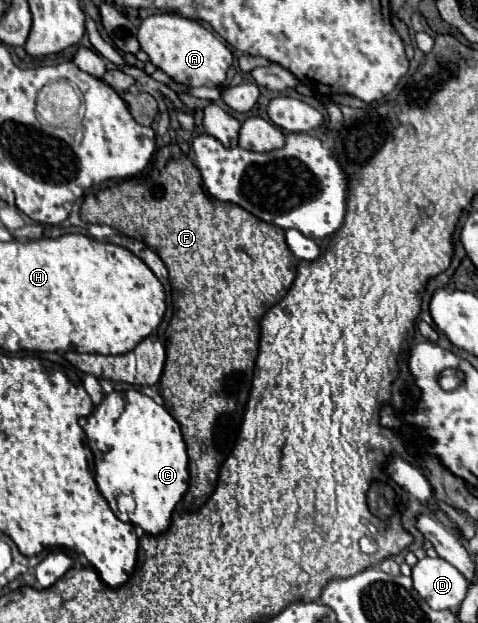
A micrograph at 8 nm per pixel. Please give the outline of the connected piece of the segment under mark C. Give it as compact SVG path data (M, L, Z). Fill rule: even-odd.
M128 389L104 395L102 403L82 419L88 447L94 453L94 481L110 503L114 515L122 521L140 525L150 535L160 535L170 525L170 515L176 503L188 489L188 455L180 425L152 397ZM118 495L130 495L136 501L132 513L120 513L116 507Z

